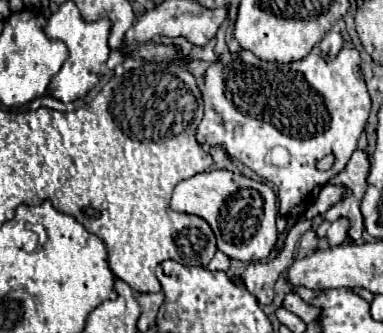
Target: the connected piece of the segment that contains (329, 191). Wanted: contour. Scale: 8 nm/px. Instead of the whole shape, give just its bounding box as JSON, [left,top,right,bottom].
[298,185,346,221]

